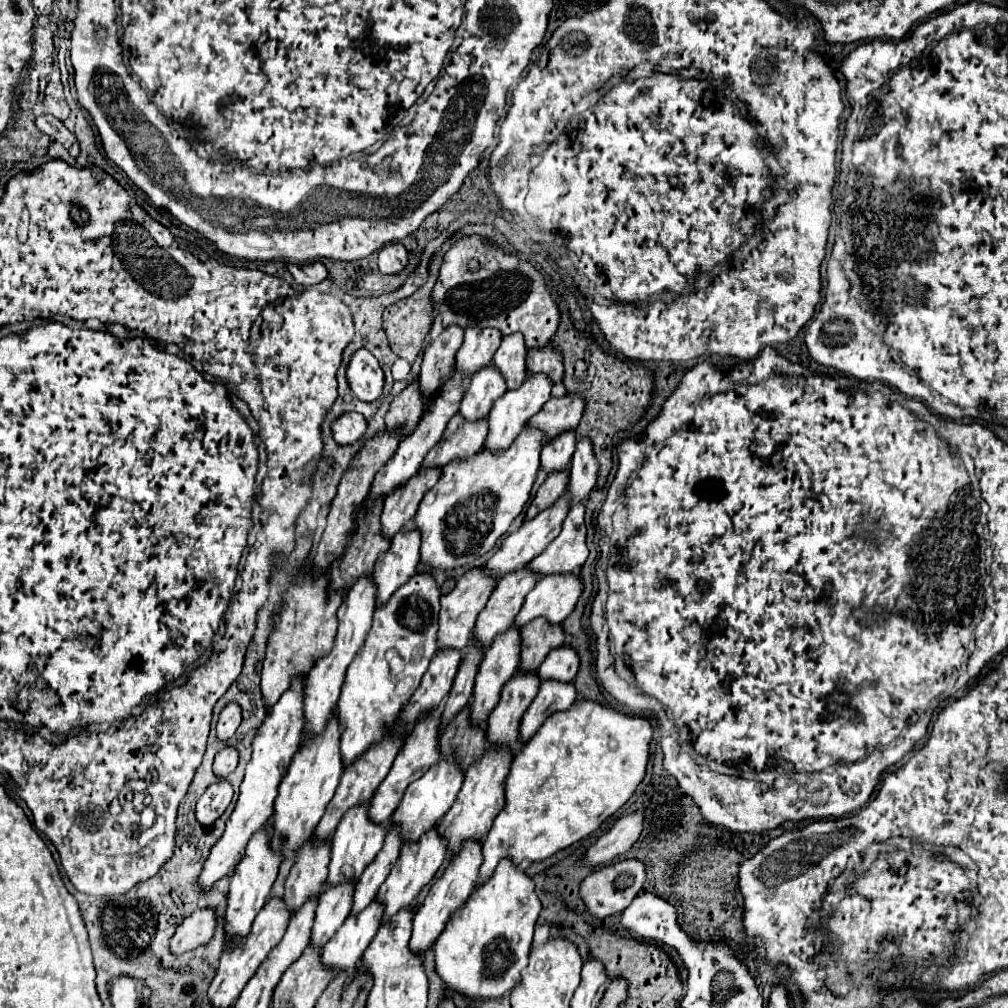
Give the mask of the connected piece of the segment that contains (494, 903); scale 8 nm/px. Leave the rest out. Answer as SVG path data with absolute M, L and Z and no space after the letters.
M503 860L493 878L475 888L465 906L453 914L447 928L435 942L435 972L443 984L467 998L495 1000L521 982L521 968L527 966L533 928L541 912L535 884L509 860Z

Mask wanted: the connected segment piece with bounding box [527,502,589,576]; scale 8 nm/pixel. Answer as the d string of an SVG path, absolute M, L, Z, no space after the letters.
M577 504L569 510L561 534L545 548L543 554L539 554L535 560L527 564L527 568L533 574L549 576L549 574L573 574L579 572L583 562L587 560L587 528L583 522L585 516L585 504Z

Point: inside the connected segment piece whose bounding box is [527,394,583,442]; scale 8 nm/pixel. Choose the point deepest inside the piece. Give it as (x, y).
(559, 415)

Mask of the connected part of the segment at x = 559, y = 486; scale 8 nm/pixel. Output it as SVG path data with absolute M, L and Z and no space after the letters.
M553 472L547 476L547 480L539 486L533 502L529 504L527 512L525 512L525 522L527 520L533 520L541 510L549 508L561 494L563 494L563 488L567 486L569 482L569 472Z

